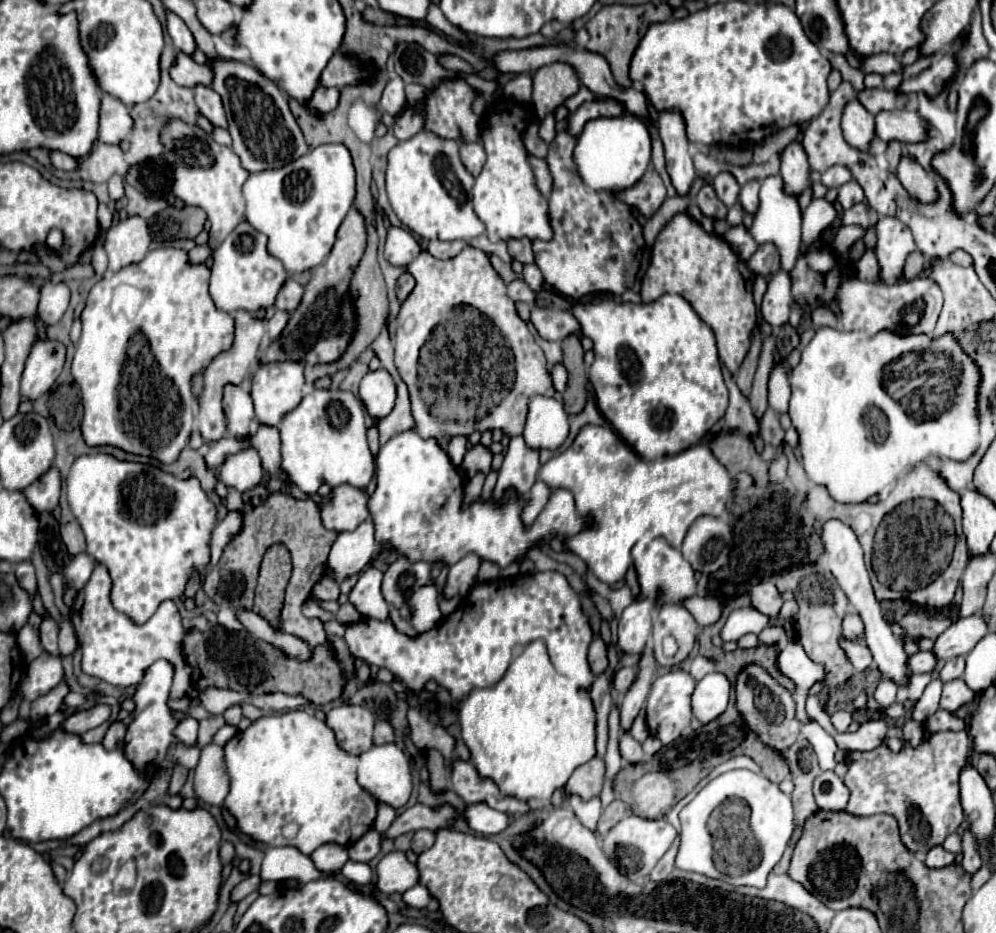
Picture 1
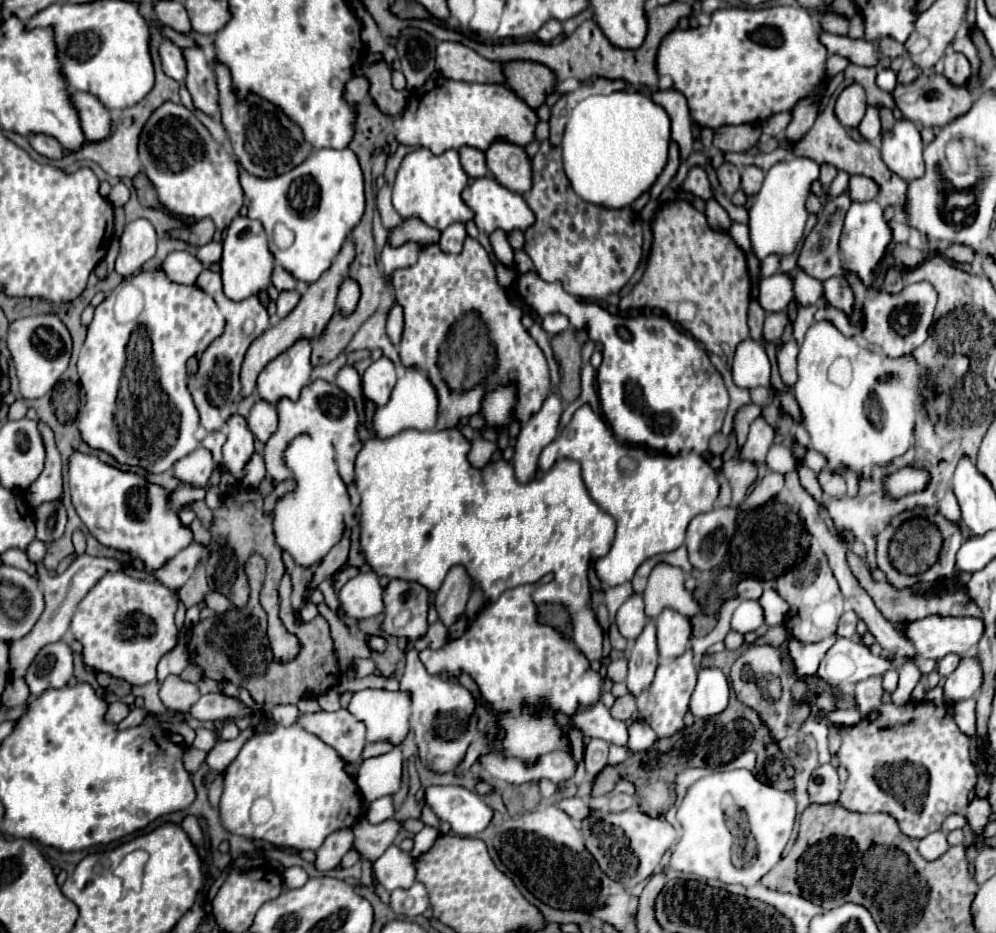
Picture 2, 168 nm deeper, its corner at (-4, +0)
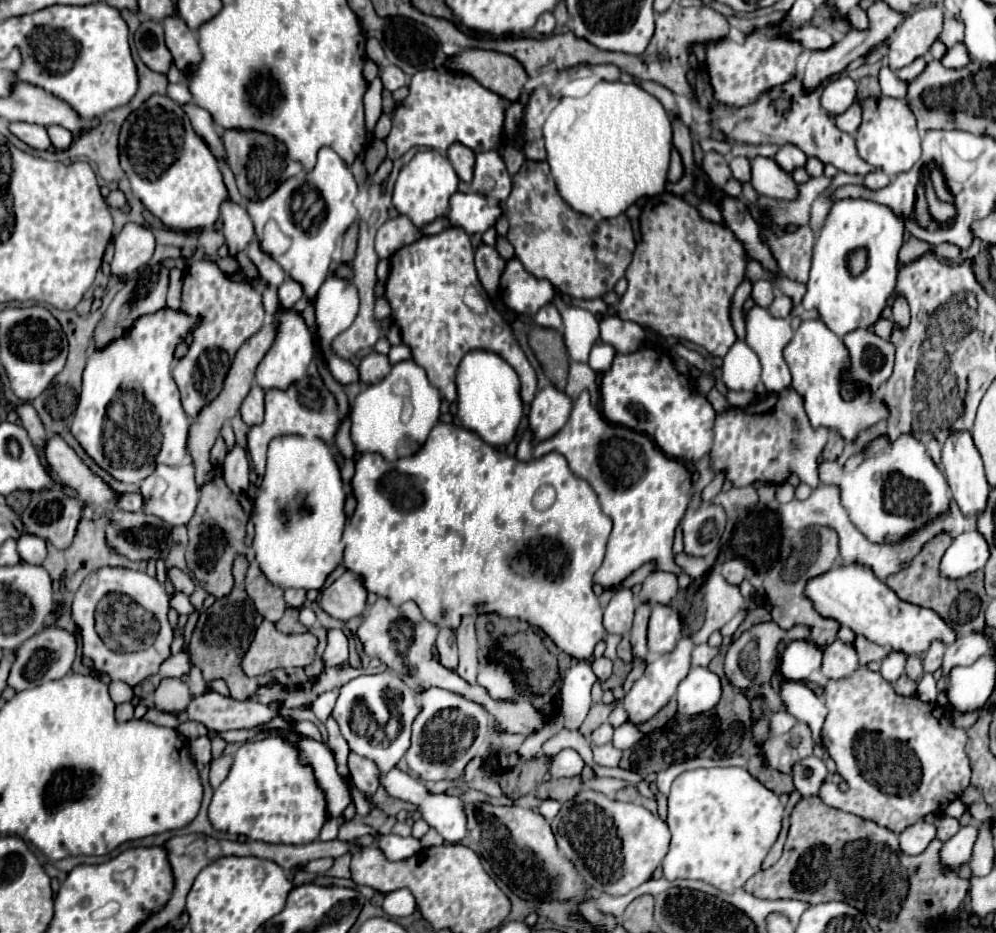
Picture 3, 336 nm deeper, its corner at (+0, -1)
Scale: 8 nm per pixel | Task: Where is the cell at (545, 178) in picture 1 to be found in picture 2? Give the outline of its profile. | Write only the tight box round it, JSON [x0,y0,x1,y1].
[487,142,531,196]

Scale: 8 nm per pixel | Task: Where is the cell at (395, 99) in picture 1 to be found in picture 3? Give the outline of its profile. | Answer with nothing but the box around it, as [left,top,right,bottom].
[381,65,407,91]

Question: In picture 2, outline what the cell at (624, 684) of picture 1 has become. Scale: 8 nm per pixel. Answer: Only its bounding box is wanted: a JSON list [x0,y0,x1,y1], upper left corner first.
[607,658,627,682]

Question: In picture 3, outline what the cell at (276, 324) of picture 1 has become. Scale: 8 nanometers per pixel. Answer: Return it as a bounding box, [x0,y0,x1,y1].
[277,277,303,309]

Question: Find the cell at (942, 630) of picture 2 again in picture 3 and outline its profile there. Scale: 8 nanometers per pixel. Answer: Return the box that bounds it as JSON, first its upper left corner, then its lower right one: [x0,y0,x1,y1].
[805,563,957,655]

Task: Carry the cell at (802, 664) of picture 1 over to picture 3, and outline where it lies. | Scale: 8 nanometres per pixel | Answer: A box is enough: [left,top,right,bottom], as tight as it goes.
[821,639,859,681]

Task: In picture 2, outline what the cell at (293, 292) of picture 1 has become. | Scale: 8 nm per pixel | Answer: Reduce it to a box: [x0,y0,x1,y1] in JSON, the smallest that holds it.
[271,264,297,292]

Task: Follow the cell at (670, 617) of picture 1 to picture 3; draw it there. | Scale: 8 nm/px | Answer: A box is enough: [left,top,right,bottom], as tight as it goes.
[647,605,681,653]

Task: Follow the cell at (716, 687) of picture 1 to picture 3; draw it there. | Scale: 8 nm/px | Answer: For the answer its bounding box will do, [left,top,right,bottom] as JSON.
[677,667,721,715]

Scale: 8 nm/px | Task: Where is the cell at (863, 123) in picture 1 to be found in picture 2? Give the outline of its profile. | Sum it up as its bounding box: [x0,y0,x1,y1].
[835,82,867,128]

